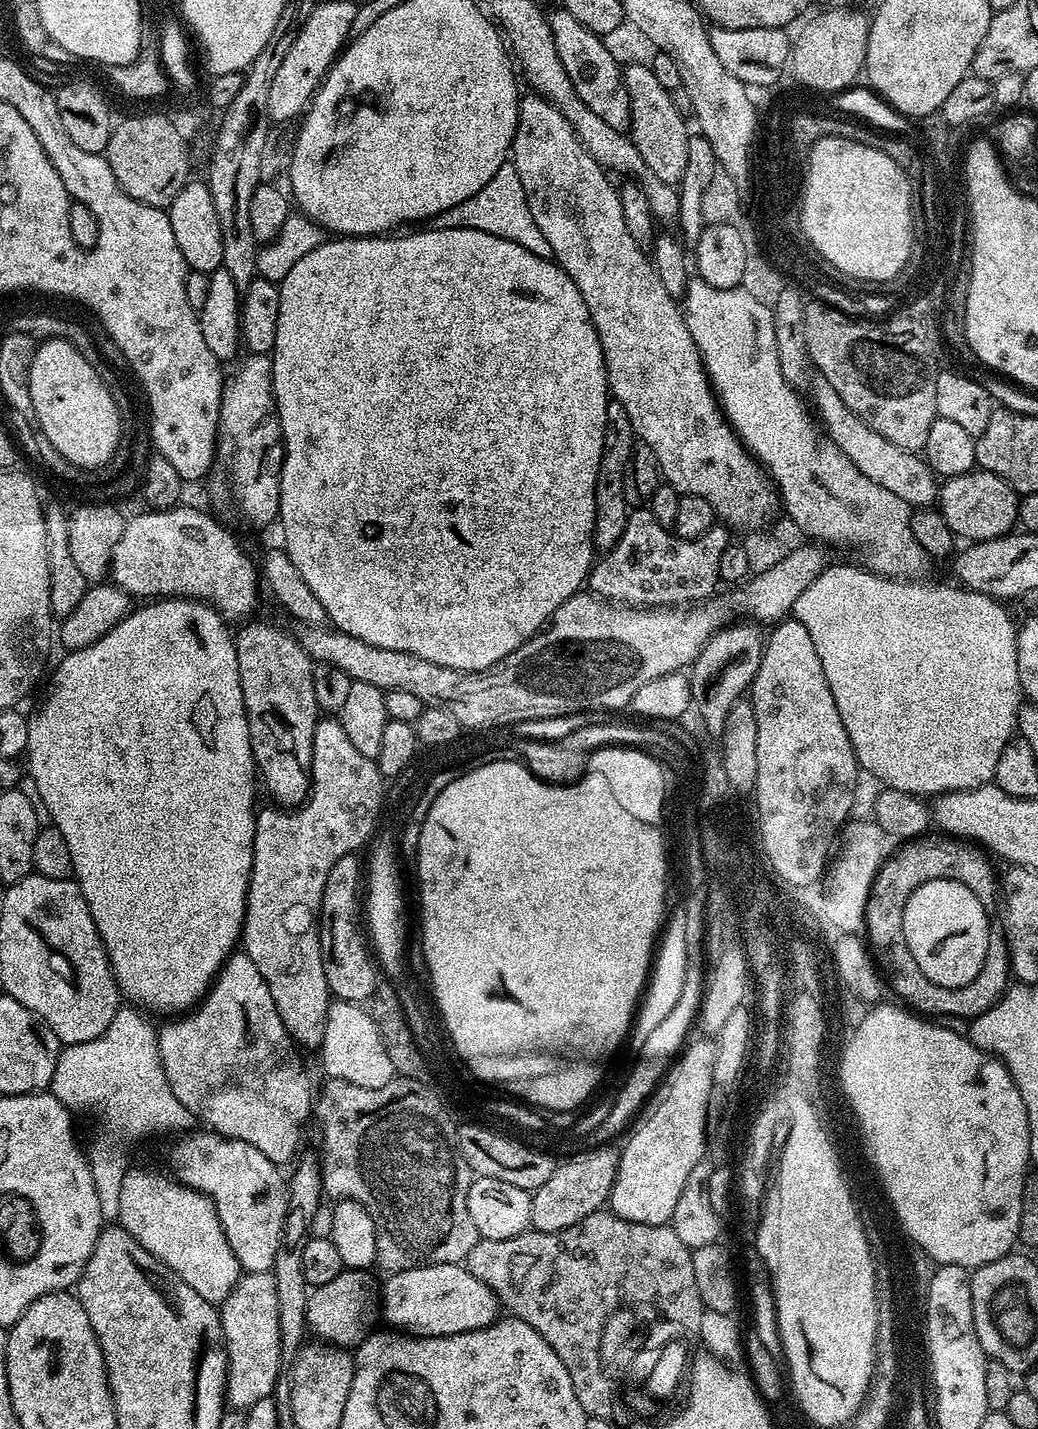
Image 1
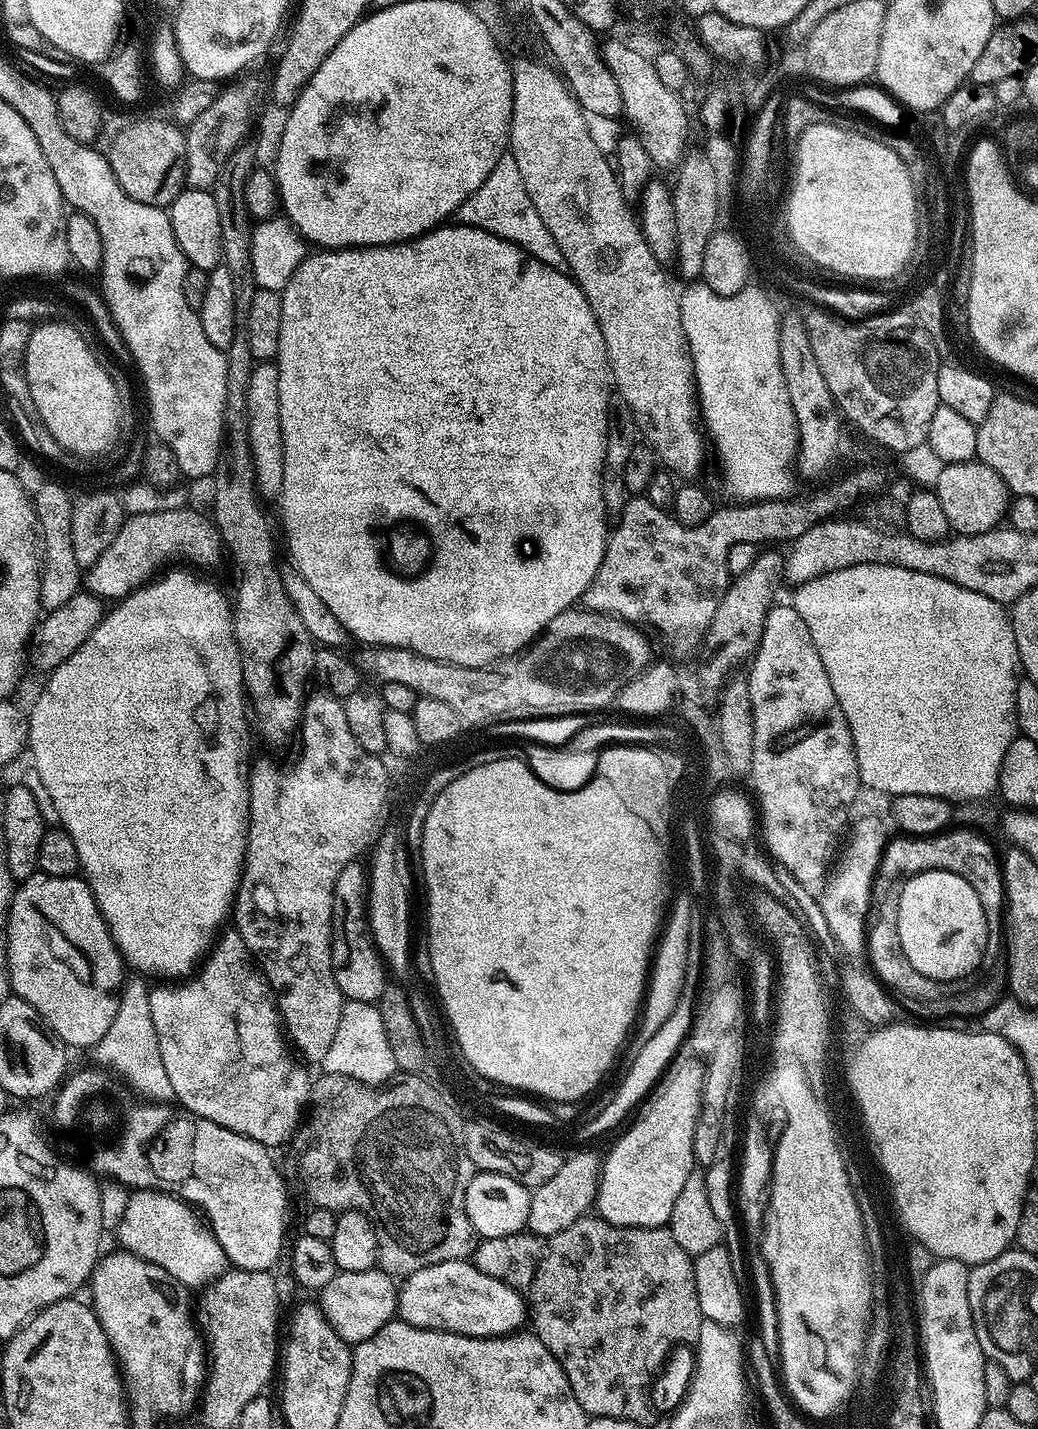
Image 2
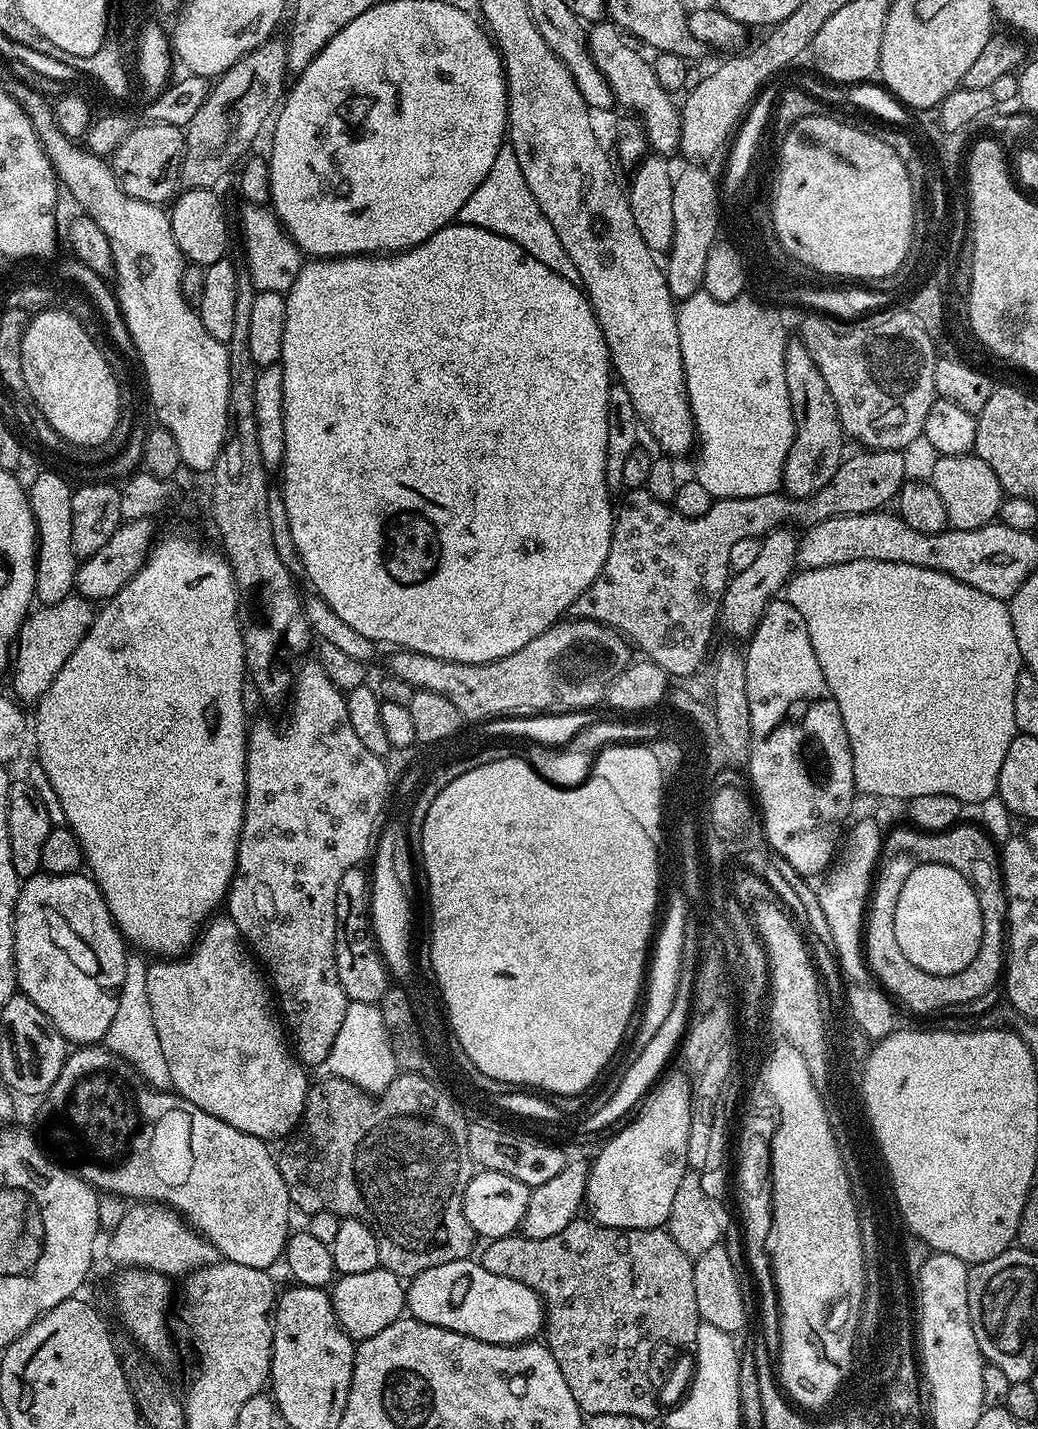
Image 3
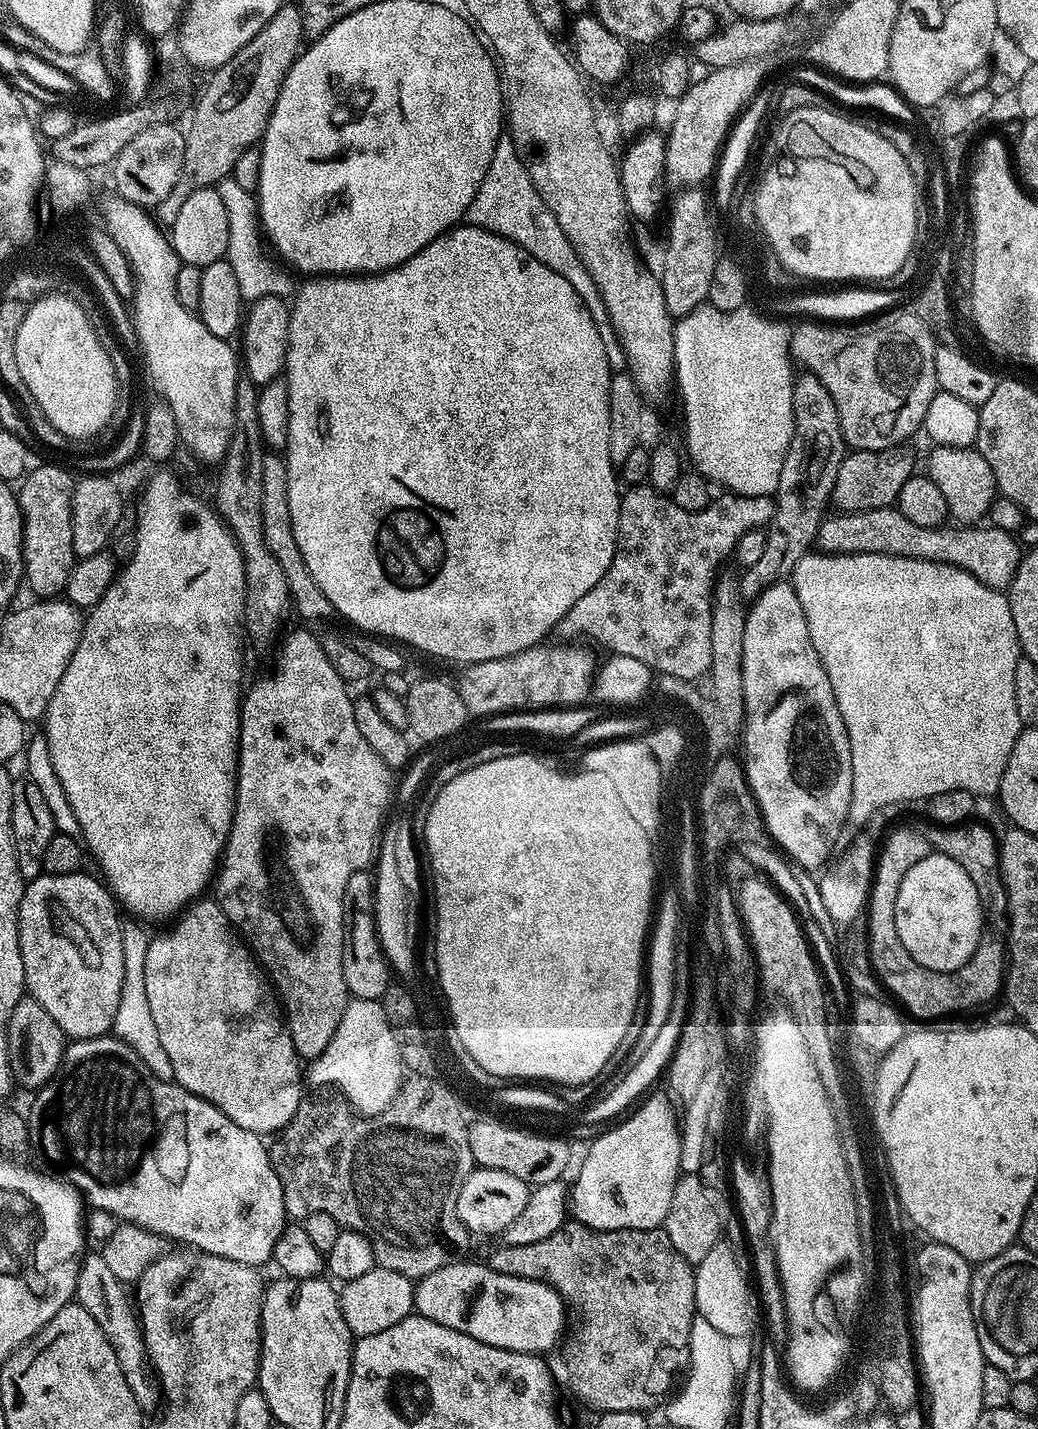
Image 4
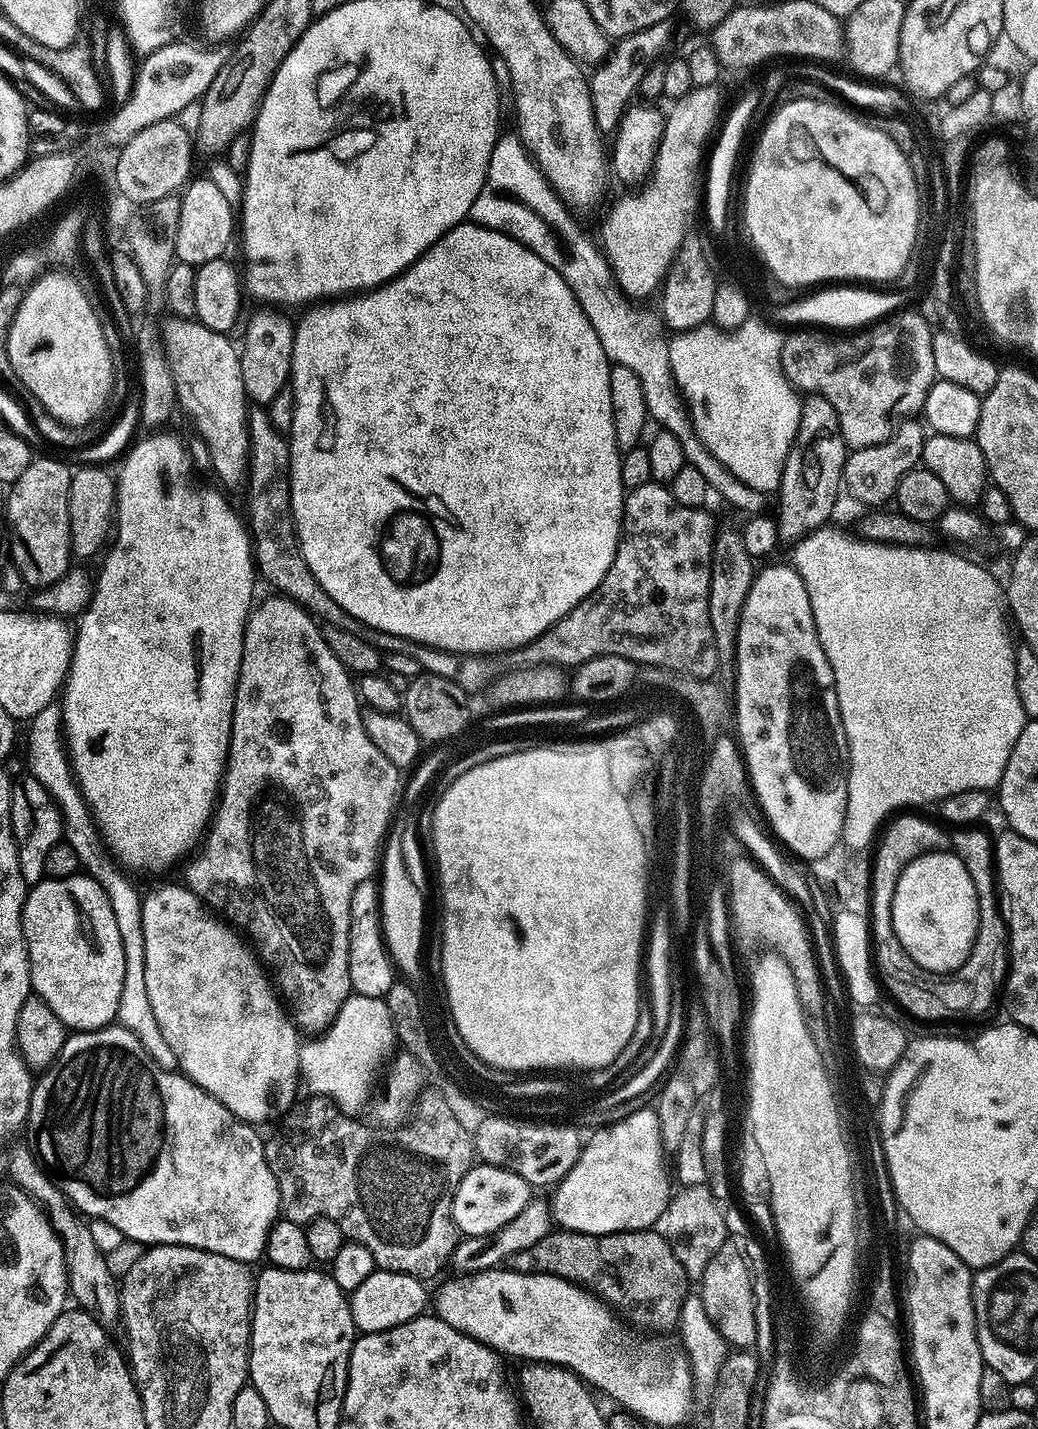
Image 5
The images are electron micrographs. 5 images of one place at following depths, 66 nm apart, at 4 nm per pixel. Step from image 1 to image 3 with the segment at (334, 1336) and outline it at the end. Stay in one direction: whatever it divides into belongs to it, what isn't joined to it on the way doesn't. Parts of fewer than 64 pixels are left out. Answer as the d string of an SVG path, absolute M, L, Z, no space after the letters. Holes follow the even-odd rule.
M388 1268L366 1270L366 1274L346 1274L331 1285L332 1312L344 1328L344 1333L359 1342L386 1330L406 1312L406 1284Z

